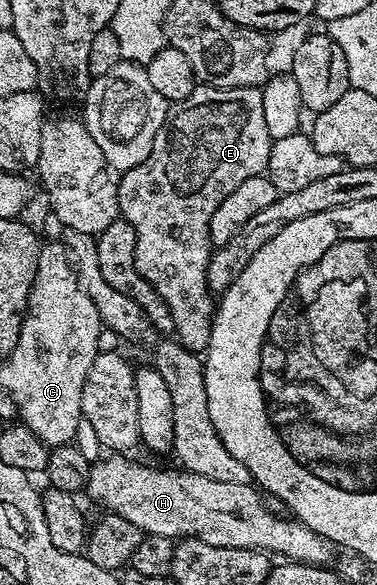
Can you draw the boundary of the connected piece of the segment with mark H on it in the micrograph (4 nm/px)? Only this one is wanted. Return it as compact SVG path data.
M109 456L106 462L94 461L89 467L89 478L87 483L87 493L98 502L110 514L118 514L123 516L123 520L131 520L131 524L135 524L135 528L139 528L144 535L154 534L155 536L169 537L174 540L182 538L194 538L195 540L203 540L203 544L215 544L215 548L243 548L244 550L264 550L270 556L282 554L282 559L291 562L304 562L306 566L325 566L333 558L335 547L333 543L327 541L323 536L319 536L319 532L315 532L311 528L307 528L296 520L290 520L288 517L280 518L277 514L272 514L271 511L265 507L266 499L252 485L246 482L224 482L223 480L211 480L202 474L190 474L184 468L176 468L177 470L152 470L149 466L140 466L137 462L132 462L129 456Z

